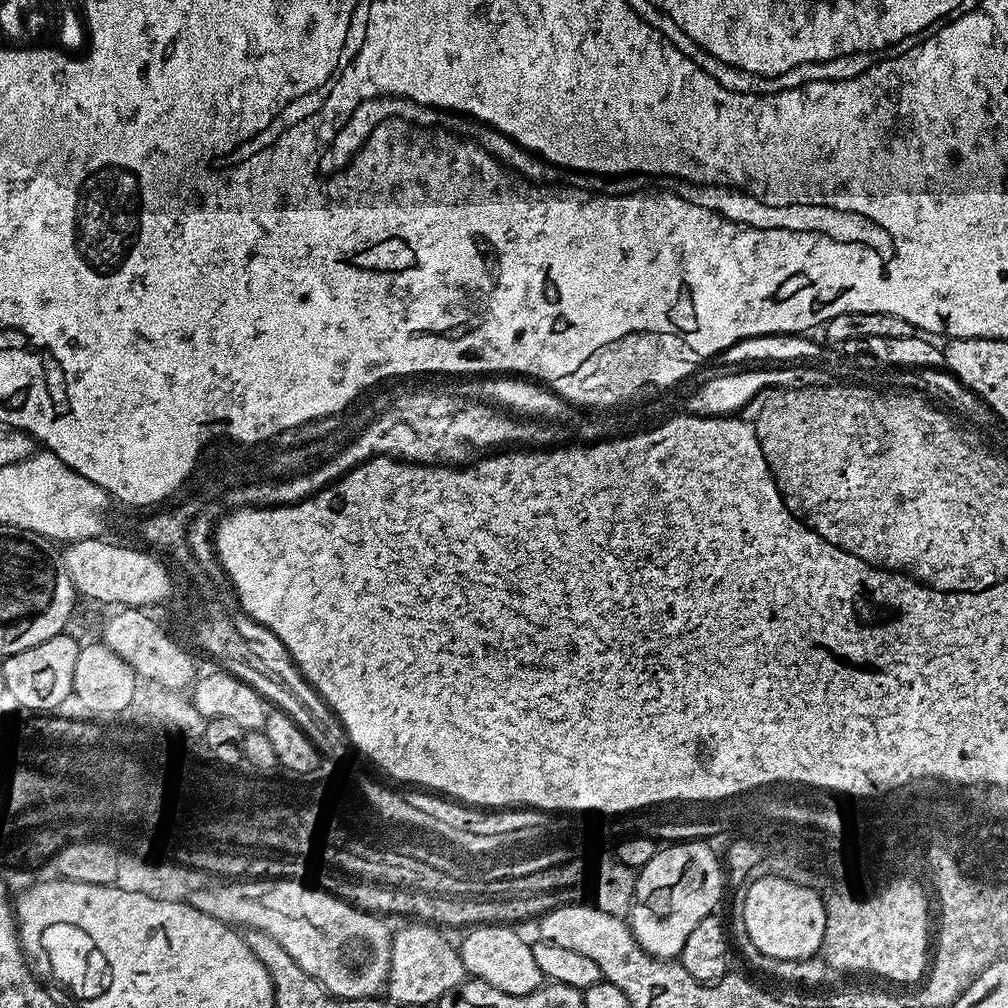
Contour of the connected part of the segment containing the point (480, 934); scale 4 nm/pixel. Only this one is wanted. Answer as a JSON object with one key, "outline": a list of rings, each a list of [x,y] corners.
{"outline":[[[486,924],[465,931],[464,941],[458,944],[465,973],[490,982],[490,986],[498,986],[498,990],[506,990],[506,994],[530,994],[545,983],[545,974],[534,960],[532,944],[524,941],[515,930],[503,924]]]}

